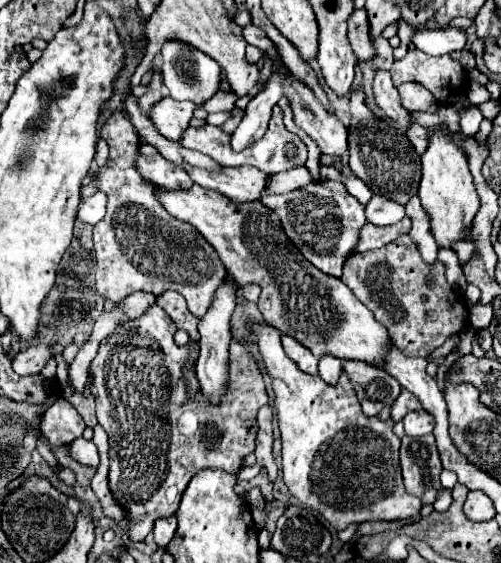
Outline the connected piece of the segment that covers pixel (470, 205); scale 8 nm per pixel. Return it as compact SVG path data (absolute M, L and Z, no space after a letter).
M440 126L430 136L430 146L422 156L422 182L418 190L420 204L430 218L430 232L438 248L452 248L458 240L464 240L480 208L470 170L466 168L466 156L462 156L462 148L450 144L448 134L452 132L446 126Z

